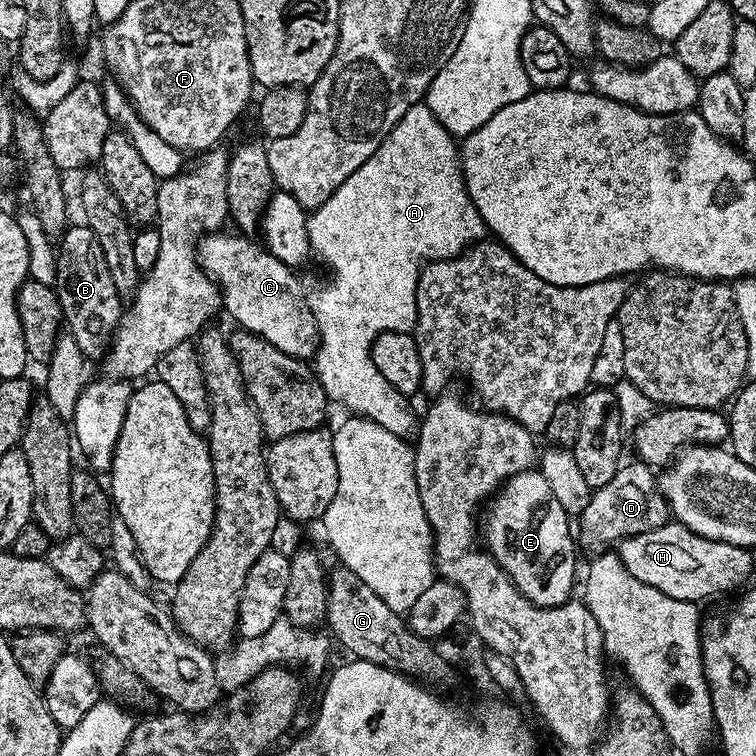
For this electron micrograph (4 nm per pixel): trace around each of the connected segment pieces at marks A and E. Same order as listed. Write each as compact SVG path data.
M421 102L410 106L406 114L392 127L390 134L374 150L372 157L322 206L311 209L308 216L308 243L332 267L336 281L324 292L324 301L315 305L316 325L320 331L320 346L314 357L314 372L333 405L349 408L349 413L378 422L390 434L411 441L417 435L418 416L412 413L409 397L403 396L374 366L372 344L383 332L411 333L416 326L416 291L420 273L426 262L448 260L459 256L485 235L484 220L478 214L466 190L464 171L460 169L457 141L434 118Z
M529 470L510 477L502 487L491 497L487 505L488 517L482 520L482 540L486 545L488 555L502 562L502 567L508 577L516 584L516 589L526 599L534 602L540 608L553 608L573 599L572 587L577 587L576 552L578 544L574 539L574 528L568 525L570 513L562 510L558 498L554 498L554 490L550 490L550 482L538 470Z

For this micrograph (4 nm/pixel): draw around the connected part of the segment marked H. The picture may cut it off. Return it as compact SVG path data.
M675 522L621 540L618 555L638 582L646 582L646 586L654 586L654 590L662 590L662 594L670 594L670 598L693 602L701 602L707 596L738 587L752 572L753 553L749 549L699 536L685 524Z

